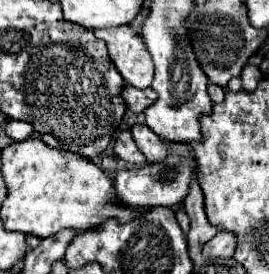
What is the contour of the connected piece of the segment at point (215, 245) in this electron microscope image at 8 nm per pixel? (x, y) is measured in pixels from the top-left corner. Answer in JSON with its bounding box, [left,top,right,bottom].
[203,232,235,258]

